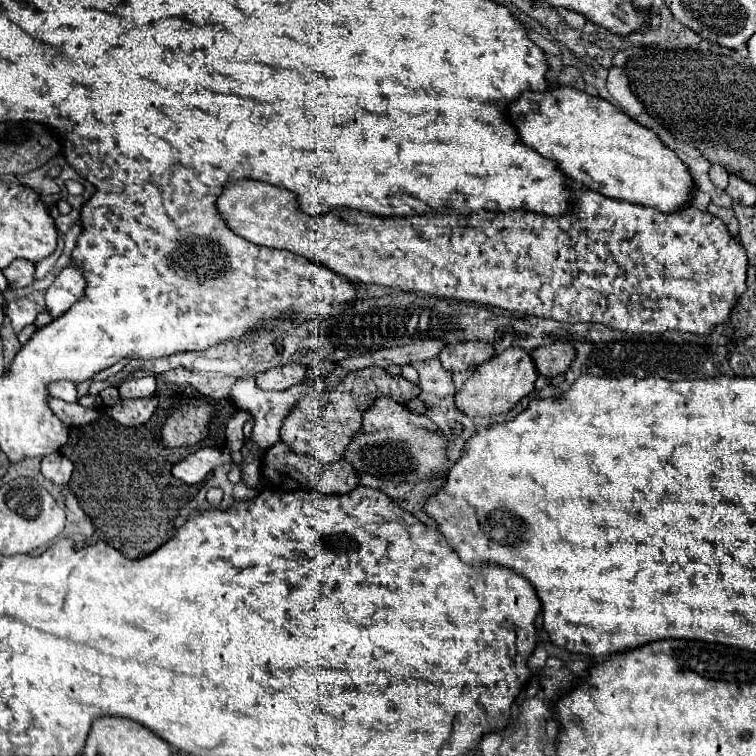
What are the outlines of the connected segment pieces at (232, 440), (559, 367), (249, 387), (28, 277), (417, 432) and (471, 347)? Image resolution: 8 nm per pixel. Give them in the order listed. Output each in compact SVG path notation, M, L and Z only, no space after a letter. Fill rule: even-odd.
M239 410L229 420L226 427L227 448L231 452L238 452L244 444L243 426L248 420L249 414Z
M551 343L531 351L531 357L535 359L539 375L555 377L569 369L575 359L575 349L569 347L569 343Z
M315 375L305 377L303 383L297 383L285 391L263 391L257 387L255 377L239 377L229 391L229 397L235 401L235 405L239 409L245 409L251 413L253 417L253 445L257 449L265 449L271 447L275 441L279 441L279 427L283 425L283 419L289 415L291 407L295 407L295 403L299 403L299 399L303 399L303 391L307 391L307 387L311 387L311 383L315 383Z
M17 259L3 273L5 273L11 289L21 289L21 287L27 287L35 281L35 263L27 263L25 259Z
M375 399L373 405L363 411L363 427L355 433L343 459L357 471L395 483L425 481L431 475L443 471L445 465L445 439L437 425L423 415L411 413L407 407L393 399Z
M463 341L463 343L455 343L455 345L447 345L441 353L441 365L455 373L455 371L467 371L467 369L475 369L481 363L485 363L487 359L491 359L495 355L495 347L489 347L489 343L481 343L481 341Z

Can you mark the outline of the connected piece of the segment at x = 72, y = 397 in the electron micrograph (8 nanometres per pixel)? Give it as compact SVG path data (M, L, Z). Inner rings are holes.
M69 381L53 383L53 385L49 385L49 391L51 391L51 395L55 395L57 399L63 399L63 401L67 401L67 403L77 403L77 401L79 401L75 385L69 383Z

